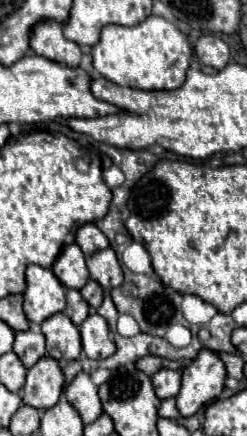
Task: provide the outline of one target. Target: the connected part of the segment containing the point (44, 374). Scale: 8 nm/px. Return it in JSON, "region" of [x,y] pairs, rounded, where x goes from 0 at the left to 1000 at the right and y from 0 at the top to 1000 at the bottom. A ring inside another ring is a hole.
{"region":[[[166,821],[117,853],[101,894],[101,927],[190,940],[231,927],[247,899],[263,890],[263,858],[223,821]]]}

